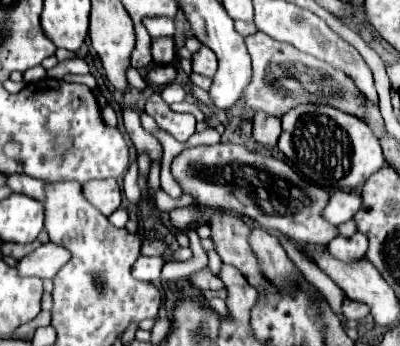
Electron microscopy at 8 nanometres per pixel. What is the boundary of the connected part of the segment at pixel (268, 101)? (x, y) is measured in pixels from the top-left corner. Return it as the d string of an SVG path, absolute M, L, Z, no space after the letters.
M256 32L246 38L248 54L252 58L252 78L248 86L242 92L242 120L246 120L248 114L256 112L266 112L272 116L282 116L290 108L306 102L316 102L316 104L326 104L332 108L338 108L342 112L348 112L364 122L368 122L368 112L366 112L366 102L362 92L356 88L354 80L346 76L342 70L330 66L328 62L322 62L306 52L300 52L292 44L278 42L270 38L264 32Z

